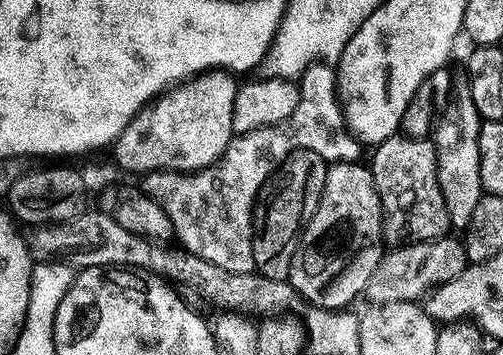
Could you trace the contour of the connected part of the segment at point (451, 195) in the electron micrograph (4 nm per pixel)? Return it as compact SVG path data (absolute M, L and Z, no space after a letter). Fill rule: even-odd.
M459 89L455 95L455 112L451 115L452 123L444 127L436 126L433 131L435 144L435 164L439 172L437 181L441 185L441 197L445 197L445 209L451 218L451 226L465 229L470 223L473 209L485 192L479 172L479 128L481 120L473 105L473 97L465 89Z

